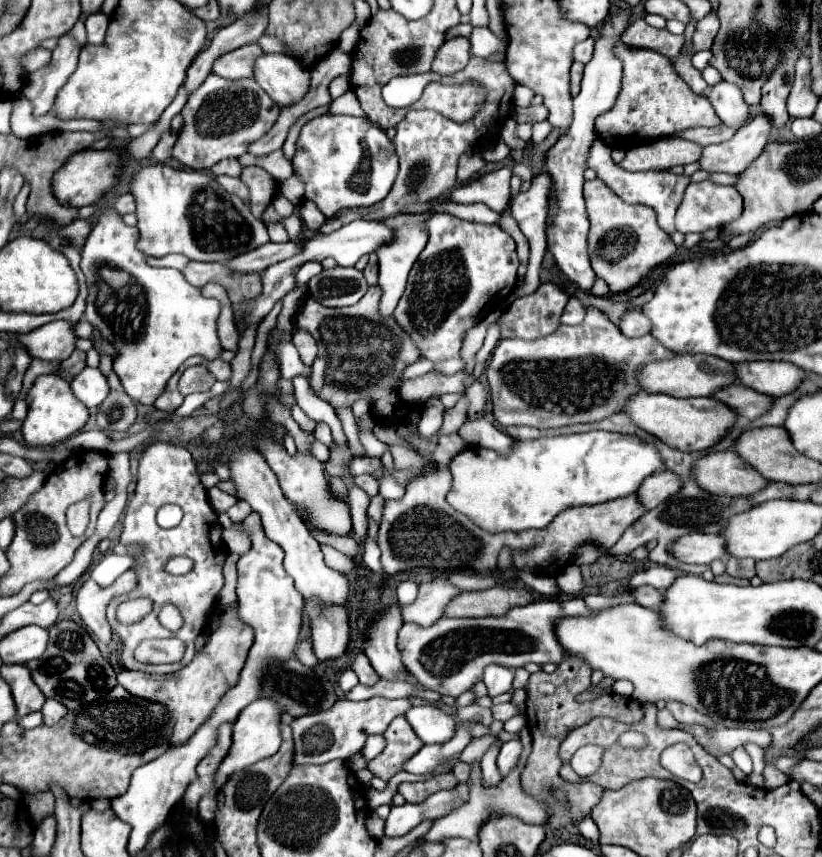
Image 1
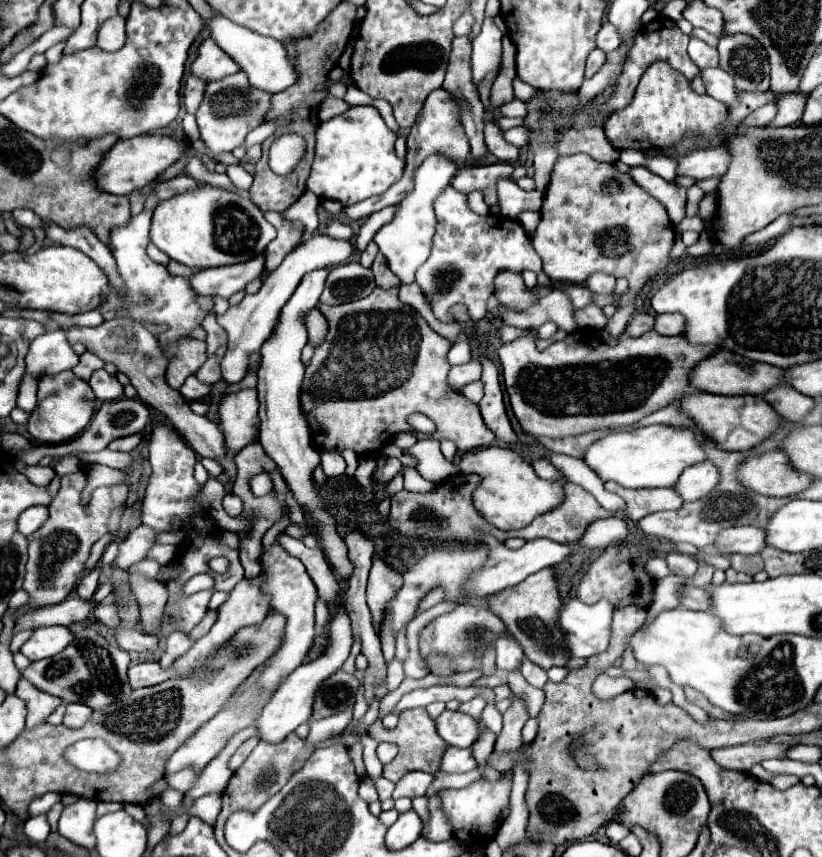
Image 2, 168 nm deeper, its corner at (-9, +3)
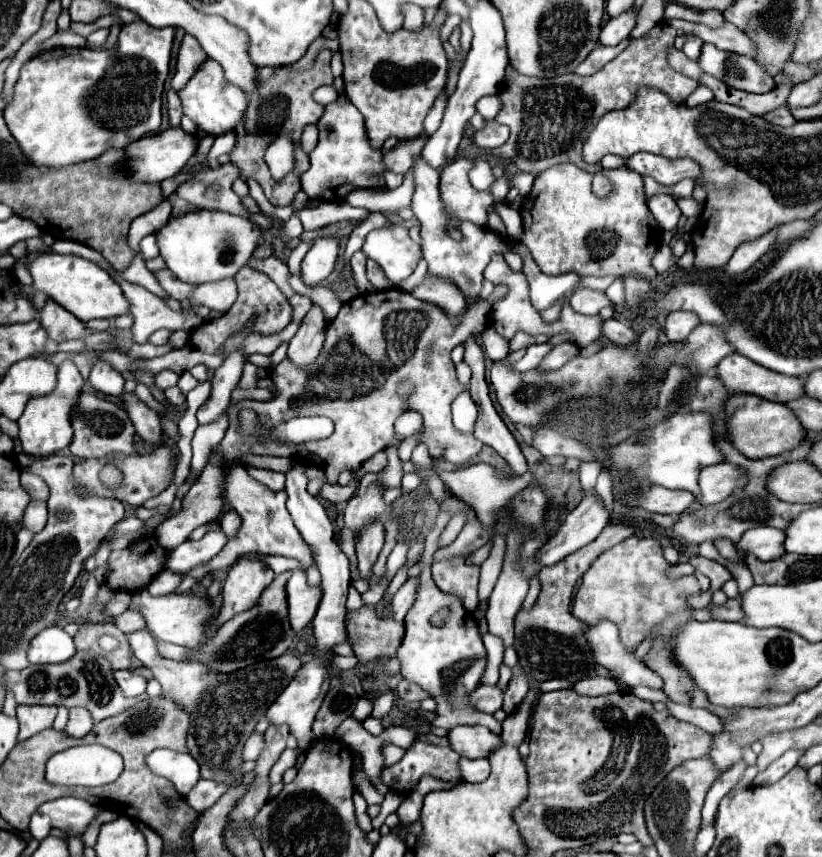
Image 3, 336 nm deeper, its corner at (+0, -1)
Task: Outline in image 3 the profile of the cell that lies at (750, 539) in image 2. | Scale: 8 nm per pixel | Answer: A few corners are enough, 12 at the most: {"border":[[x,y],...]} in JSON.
{"border":[[769,526],[747,530],[737,548],[759,560],[785,554],[785,532]]}

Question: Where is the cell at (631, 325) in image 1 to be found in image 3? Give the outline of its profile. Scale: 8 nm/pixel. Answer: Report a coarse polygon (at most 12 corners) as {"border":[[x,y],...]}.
{"border":[[671,312],[663,334],[669,342],[681,342],[699,324],[691,312]]}

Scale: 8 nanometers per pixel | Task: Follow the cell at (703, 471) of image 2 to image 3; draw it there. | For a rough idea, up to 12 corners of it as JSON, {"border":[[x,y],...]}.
{"border":[[727,462],[703,468],[697,502],[721,502],[745,484],[745,472]]}

